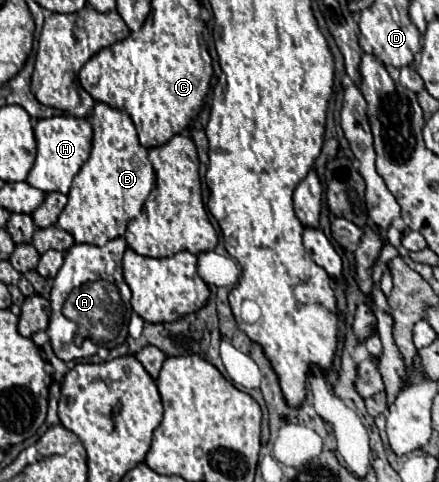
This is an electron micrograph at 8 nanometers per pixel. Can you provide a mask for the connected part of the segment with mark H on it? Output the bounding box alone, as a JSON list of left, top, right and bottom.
[26,115,92,195]

